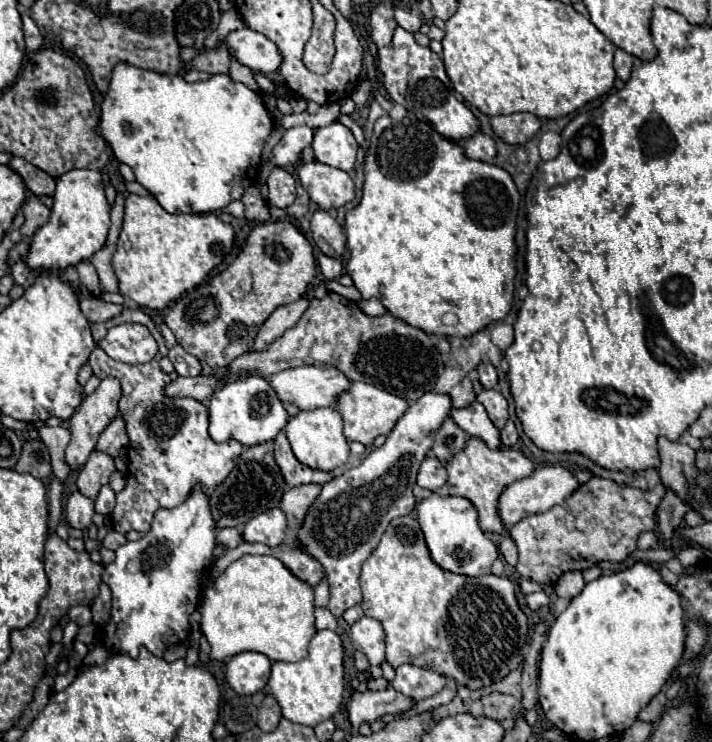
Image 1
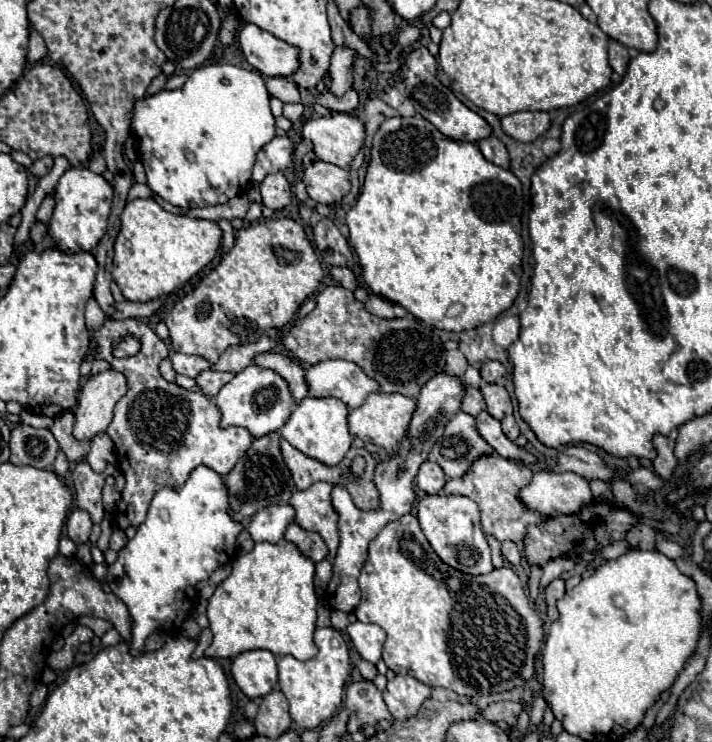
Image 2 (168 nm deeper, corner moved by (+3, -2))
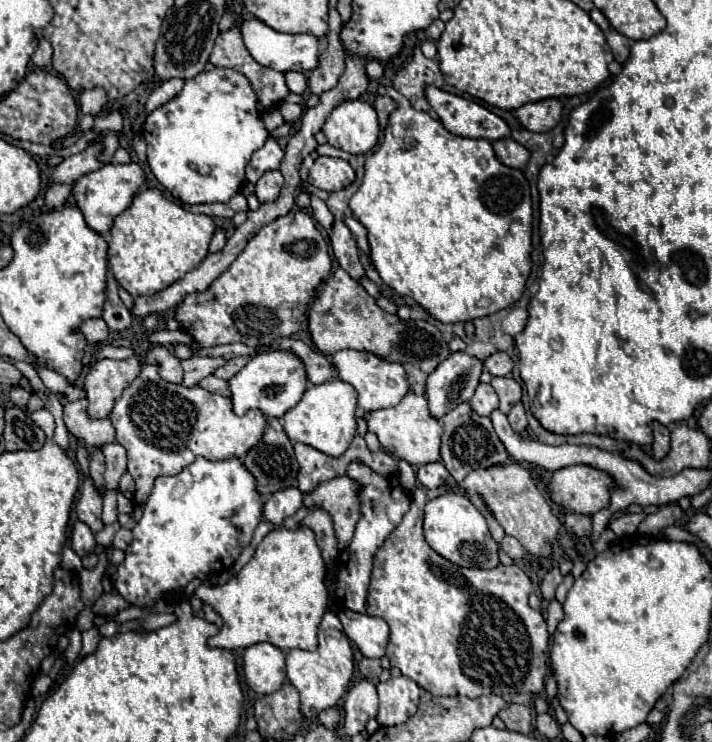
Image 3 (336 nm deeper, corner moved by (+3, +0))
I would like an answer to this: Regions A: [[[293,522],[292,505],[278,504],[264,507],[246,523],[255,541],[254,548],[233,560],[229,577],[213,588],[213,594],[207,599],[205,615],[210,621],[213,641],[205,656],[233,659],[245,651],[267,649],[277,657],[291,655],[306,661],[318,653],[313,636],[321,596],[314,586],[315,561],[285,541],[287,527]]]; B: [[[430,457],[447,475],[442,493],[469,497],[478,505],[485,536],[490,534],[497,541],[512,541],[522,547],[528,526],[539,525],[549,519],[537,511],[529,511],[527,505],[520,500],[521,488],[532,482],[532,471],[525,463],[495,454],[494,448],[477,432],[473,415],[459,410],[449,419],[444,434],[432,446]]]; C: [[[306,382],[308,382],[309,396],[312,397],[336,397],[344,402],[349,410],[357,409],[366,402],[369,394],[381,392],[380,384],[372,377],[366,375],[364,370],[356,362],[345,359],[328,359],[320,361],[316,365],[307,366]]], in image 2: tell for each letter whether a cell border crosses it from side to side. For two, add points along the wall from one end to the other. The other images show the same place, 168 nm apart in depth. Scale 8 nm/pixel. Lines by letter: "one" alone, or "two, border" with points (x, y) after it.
A: two, border (284, 540), (282, 539), (275, 543), (267, 541), (255, 542)
B: two, border (495, 454), (480, 456), (469, 466), (464, 474), (459, 477), (447, 478)
C: one

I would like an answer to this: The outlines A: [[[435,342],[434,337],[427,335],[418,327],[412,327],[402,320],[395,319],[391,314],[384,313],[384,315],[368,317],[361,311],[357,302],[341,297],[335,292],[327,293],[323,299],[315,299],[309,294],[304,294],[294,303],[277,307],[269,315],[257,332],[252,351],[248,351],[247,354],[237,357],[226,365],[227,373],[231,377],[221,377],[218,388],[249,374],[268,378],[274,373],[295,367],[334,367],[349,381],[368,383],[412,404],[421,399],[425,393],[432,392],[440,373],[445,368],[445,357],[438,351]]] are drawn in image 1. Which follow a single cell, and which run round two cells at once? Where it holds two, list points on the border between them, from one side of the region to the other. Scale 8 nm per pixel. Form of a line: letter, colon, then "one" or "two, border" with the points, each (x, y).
A: two, border (311, 297), (308, 305), (292, 326), (275, 338), (265, 350), (252, 351)

